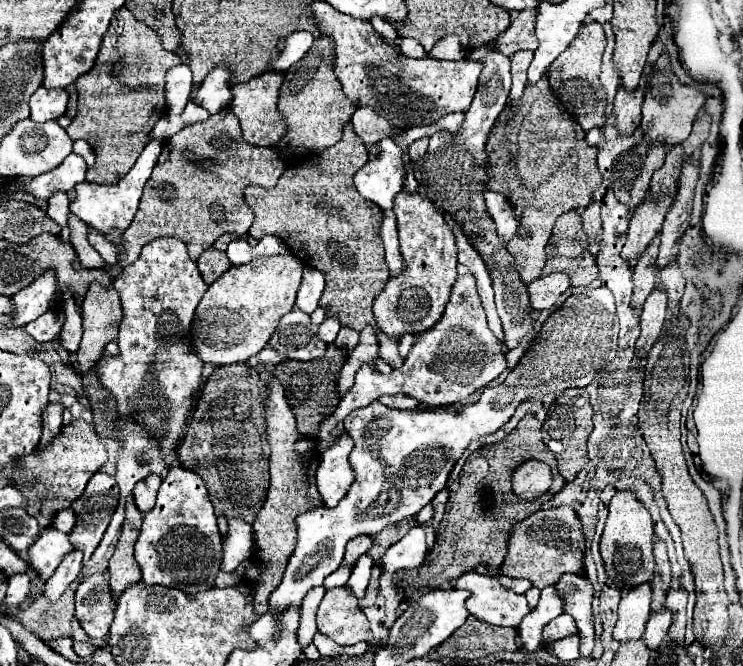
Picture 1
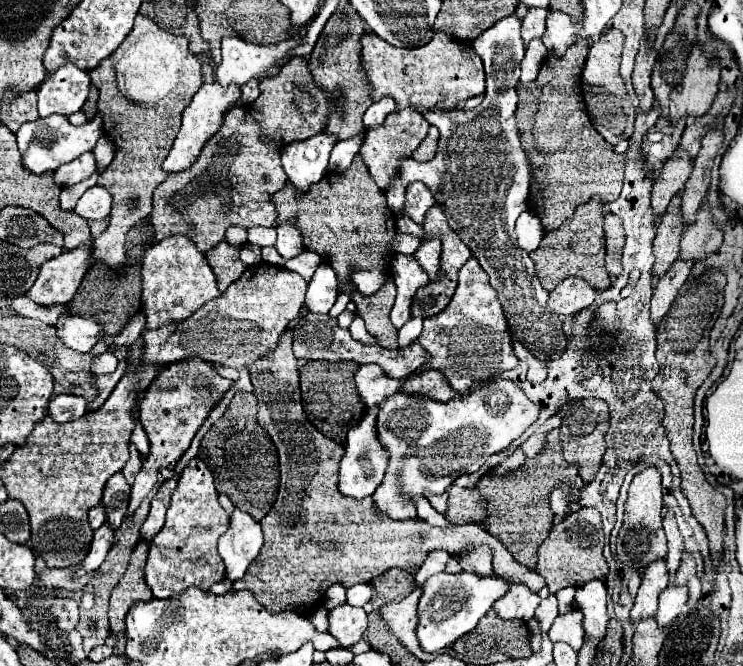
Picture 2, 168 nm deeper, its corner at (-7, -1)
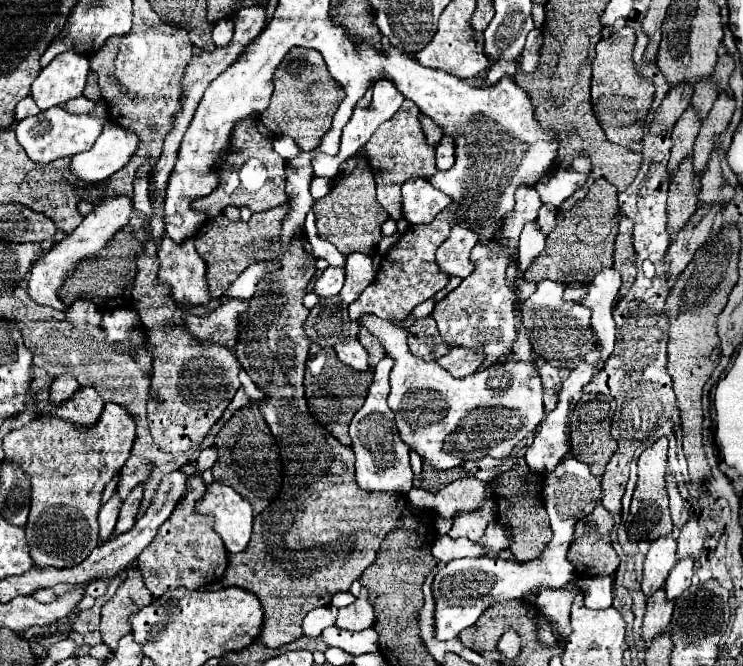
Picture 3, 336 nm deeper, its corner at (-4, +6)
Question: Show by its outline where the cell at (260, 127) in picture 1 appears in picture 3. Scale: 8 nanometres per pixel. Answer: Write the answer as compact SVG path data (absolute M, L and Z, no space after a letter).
M294 46L274 72L274 92L270 106L264 110L260 120L274 136L290 136L300 150L312 150L328 132L332 114L336 112L342 98L344 90L330 76L322 54L312 48Z

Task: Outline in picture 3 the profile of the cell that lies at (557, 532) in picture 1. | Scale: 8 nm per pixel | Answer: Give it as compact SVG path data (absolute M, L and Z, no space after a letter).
M598 504L592 514L580 518L576 522L576 528L574 528L574 540L568 548L568 560L574 564L574 570L578 576L584 576L584 578L590 578L590 576L610 576L614 574L614 570L618 568L618 554L614 552L612 544L610 544L610 528L614 526L614 520L610 516L610 512Z

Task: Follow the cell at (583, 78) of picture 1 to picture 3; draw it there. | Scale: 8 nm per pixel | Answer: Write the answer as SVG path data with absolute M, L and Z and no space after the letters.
M630 26L620 28L608 40L602 38L596 44L596 58L592 62L592 104L598 124L608 140L620 146L628 146L632 140L642 140L648 108L654 100L654 86L650 80L640 78L632 62L632 48L636 36Z

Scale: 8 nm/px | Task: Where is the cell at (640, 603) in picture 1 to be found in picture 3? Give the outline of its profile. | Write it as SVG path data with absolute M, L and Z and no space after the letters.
M670 534L654 540L644 560L642 592L646 596L652 596L656 590L660 590L674 564L676 564L676 538Z

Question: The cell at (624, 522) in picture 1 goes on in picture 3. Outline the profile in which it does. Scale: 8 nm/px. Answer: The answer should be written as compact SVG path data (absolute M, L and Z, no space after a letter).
M660 438L650 448L646 448L638 458L638 482L634 488L630 514L626 520L626 532L632 542L654 542L660 536L672 532L672 520L668 512L668 496L664 490L664 476L666 476L666 456L668 456L668 440Z

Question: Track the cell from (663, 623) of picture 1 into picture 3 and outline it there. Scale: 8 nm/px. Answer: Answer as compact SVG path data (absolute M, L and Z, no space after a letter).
M692 558L676 562L676 566L672 568L672 572L670 572L670 576L666 578L666 584L664 584L668 600L676 600L690 586L692 570L694 570L694 560Z

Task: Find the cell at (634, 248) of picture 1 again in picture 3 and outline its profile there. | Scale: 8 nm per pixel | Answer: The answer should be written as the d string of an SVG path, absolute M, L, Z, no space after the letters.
M690 106L688 110L684 110L684 114L680 116L680 120L676 122L674 130L672 130L672 152L670 152L670 160L668 160L668 174L674 174L674 168L678 168L678 164L688 158L688 154L694 148L694 140L698 136L700 130L700 118L696 114L696 110Z

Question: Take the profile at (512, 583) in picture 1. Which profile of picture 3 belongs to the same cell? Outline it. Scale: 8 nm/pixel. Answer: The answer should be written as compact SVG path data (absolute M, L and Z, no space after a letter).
M572 582L558 590L540 588L536 596L536 606L540 608L542 614L550 618L550 622L554 624L554 628L560 632L562 638L568 638L568 632L572 632L570 630L570 606L578 590L580 588L576 586L576 582Z

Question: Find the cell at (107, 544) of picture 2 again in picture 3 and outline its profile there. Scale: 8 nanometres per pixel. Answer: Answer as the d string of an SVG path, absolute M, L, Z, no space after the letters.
M112 496L102 508L100 508L100 514L98 514L98 524L100 524L100 540L108 540L112 538L114 534L114 526L116 526L116 520L118 520L118 510L122 506L122 500L118 496Z

